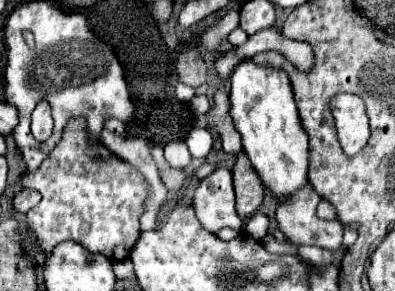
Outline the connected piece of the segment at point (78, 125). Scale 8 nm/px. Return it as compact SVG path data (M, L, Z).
M72 120L56 154L40 164L40 170L28 172L20 182L42 194L36 210L28 212L28 228L34 232L34 244L48 254L64 240L76 240L90 252L106 254L110 260L128 258L140 236L140 214L146 200L146 180L136 168L120 160L102 144L88 140L84 120Z

